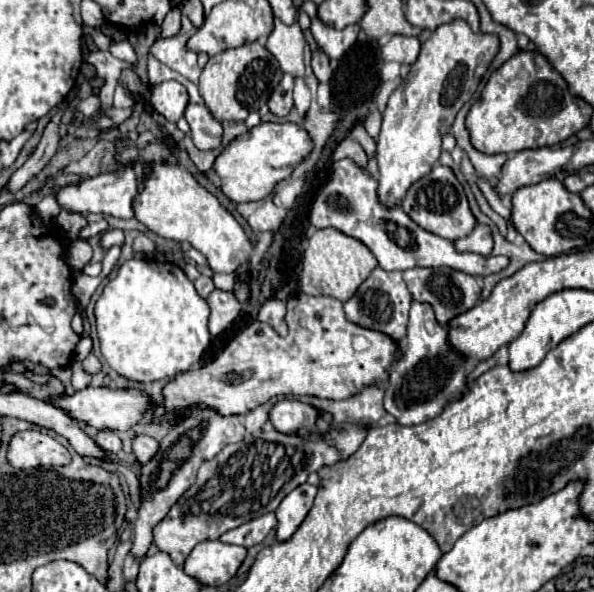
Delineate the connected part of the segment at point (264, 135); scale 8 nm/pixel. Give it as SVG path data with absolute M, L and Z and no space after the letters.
M265 122L235 138L215 160L215 174L221 178L221 190L233 202L251 202L269 196L277 182L291 172L313 150L313 140L305 128L295 122Z

